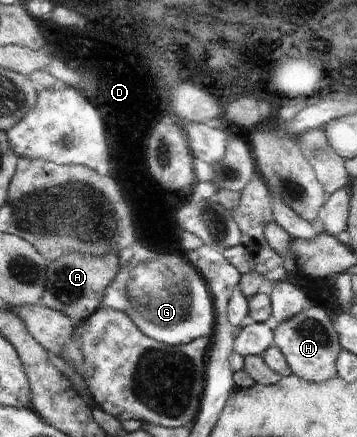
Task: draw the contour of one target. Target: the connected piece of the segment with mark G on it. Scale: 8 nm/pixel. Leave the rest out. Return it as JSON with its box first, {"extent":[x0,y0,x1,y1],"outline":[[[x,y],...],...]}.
{"extent":[101,244,215,345],"outline":[[[141,244],[132,246],[131,261],[121,268],[113,284],[106,289],[101,305],[125,311],[141,323],[147,335],[166,345],[184,345],[192,340],[211,338],[215,312],[210,289],[189,266],[185,255],[155,254]]]}

